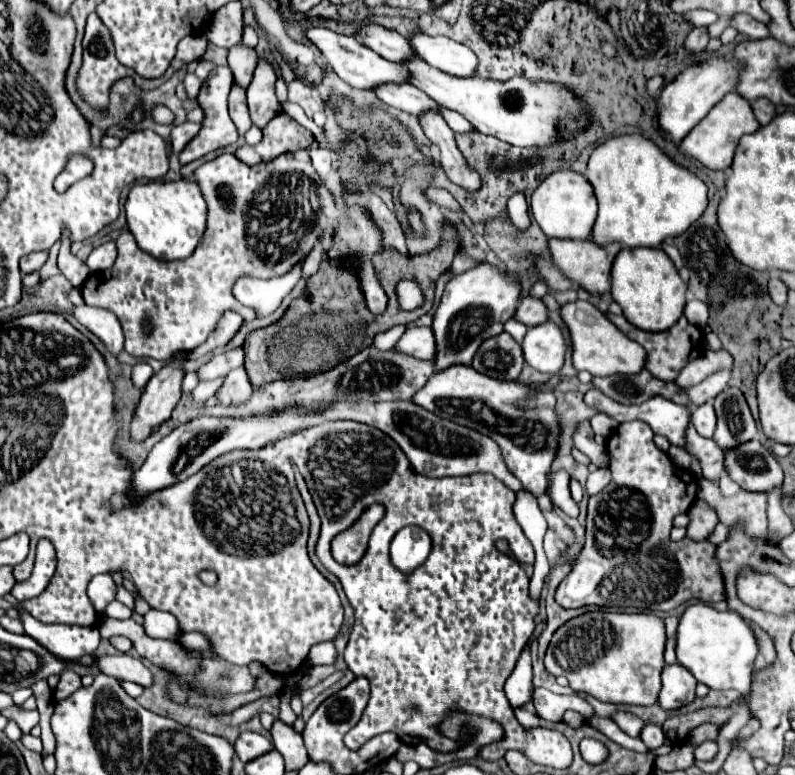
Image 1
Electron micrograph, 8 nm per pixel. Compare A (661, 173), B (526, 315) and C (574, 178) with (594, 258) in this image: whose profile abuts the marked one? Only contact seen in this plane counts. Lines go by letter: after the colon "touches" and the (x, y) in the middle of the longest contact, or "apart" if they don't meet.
A: touches (607, 243)
B: apart
C: touches (569, 239)

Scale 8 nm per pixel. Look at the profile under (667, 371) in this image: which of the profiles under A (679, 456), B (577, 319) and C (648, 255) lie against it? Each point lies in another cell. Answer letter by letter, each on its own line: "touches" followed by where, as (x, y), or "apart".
A: apart
B: touches (629, 338)
C: touches (648, 330)

